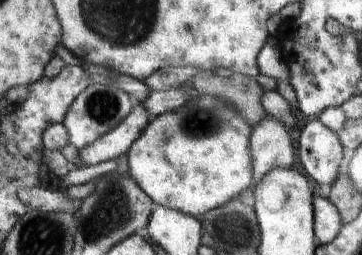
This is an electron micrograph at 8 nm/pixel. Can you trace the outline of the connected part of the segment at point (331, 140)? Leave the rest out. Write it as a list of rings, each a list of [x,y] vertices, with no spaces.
[[[313,117],[300,129],[297,142],[298,156],[306,174],[324,191],[330,189],[345,165],[338,135],[318,117]]]

